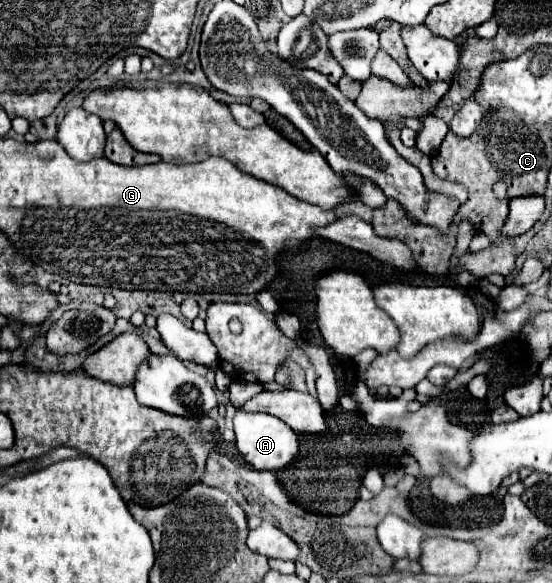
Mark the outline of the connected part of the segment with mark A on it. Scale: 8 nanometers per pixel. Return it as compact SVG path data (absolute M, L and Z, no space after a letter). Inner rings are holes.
M237 410L235 418L235 444L237 450L241 452L241 456L255 468L255 470L277 470L287 466L297 450L299 450L299 438L297 434L279 418L269 416L269 414L261 414L261 412L243 412Z

